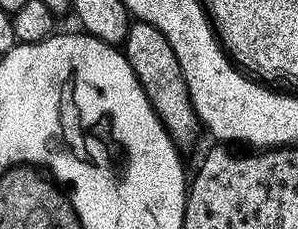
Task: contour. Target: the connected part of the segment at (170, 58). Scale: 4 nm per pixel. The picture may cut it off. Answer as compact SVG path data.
M133 20L126 31L122 52L130 63L138 83L142 83L146 99L150 99L158 119L164 124L172 140L180 147L194 144L196 136L202 133L202 126L192 106L182 67L178 67L178 55L174 55L174 47L166 43L166 35L162 35L162 31L158 31L158 27L150 23Z

